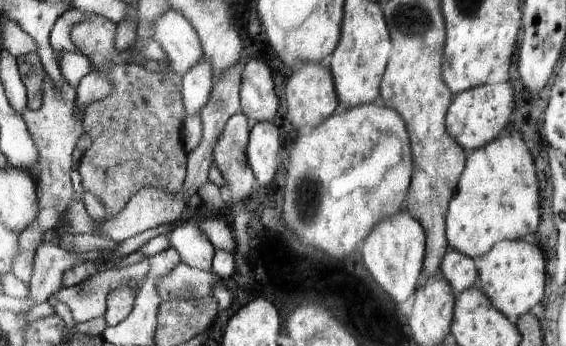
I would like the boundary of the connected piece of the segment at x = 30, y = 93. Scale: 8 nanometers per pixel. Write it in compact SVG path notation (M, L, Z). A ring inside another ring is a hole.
M28 53L16 57L18 70L26 87L27 105L26 107L37 111L42 104L42 85L44 83L44 70L38 53Z

